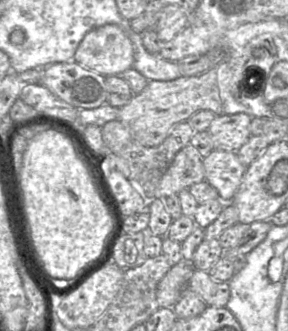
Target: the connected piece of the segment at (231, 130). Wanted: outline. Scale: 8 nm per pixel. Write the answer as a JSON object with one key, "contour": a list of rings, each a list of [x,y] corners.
{"contour":[[[246,113],[216,115],[207,130],[213,148],[237,152],[251,136],[251,118]]]}

